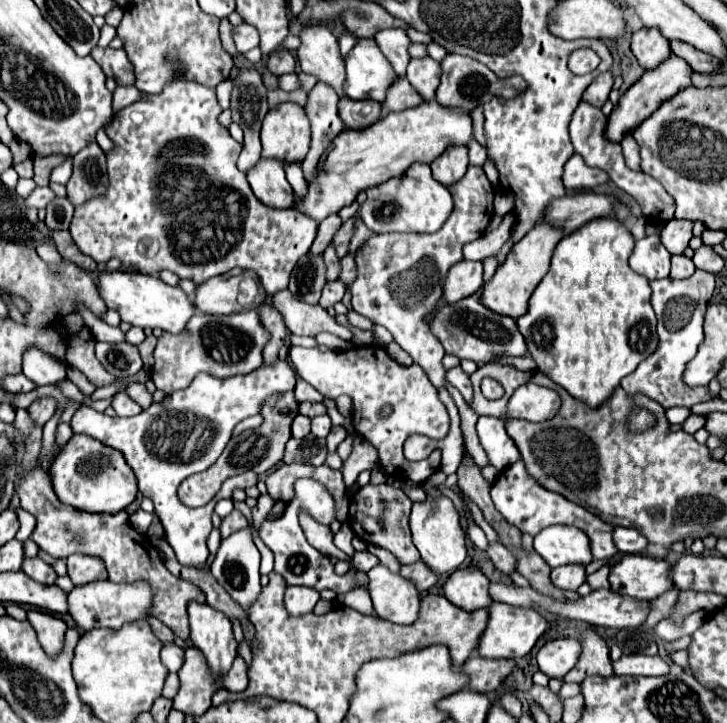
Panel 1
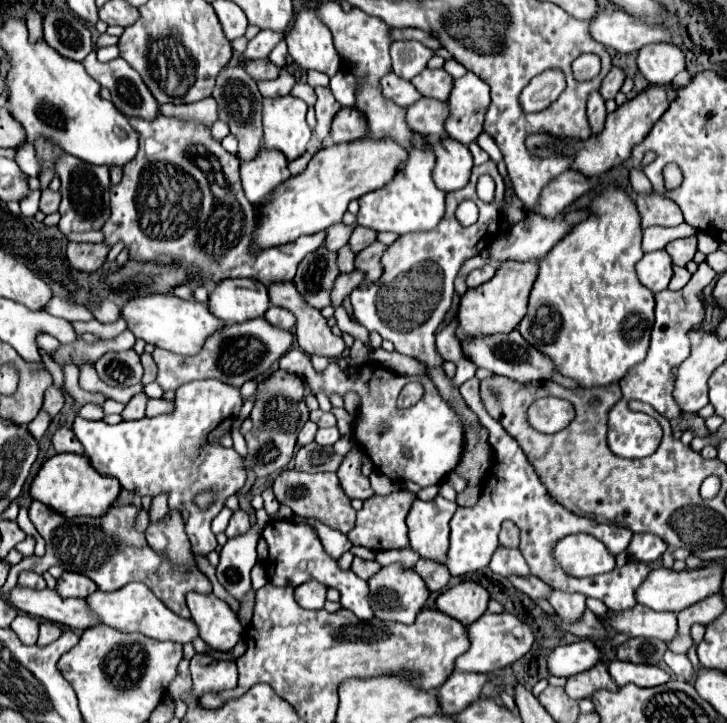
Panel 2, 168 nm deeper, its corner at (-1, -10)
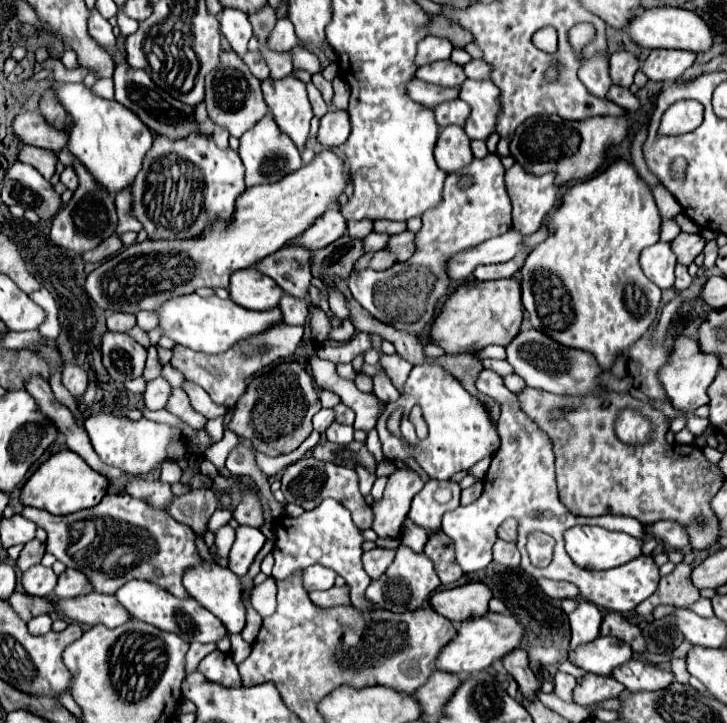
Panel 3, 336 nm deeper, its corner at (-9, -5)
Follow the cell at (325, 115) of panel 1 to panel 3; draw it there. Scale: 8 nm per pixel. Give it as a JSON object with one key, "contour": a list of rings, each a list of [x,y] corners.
{"contour":[[[316,73],[314,77],[312,77],[312,83],[318,87],[318,91],[322,93],[322,97],[324,97],[324,101],[326,103],[330,103],[332,101],[332,83],[330,81],[326,81],[324,77],[322,77],[322,73]]]}

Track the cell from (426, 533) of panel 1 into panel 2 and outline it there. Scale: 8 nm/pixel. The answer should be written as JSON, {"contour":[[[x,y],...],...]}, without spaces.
{"contour":[[[436,496],[430,502],[414,500],[406,524],[410,546],[420,558],[428,558],[438,564],[446,564],[448,540],[450,540],[450,520],[458,504]]]}

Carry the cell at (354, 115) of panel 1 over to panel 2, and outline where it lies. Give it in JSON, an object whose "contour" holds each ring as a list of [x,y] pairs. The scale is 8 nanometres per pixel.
{"contour":[[[340,108],[332,122],[332,140],[338,142],[354,142],[368,134],[368,120],[356,108]]]}

